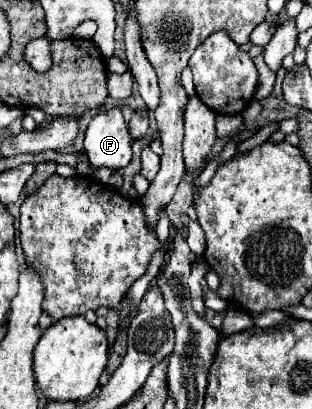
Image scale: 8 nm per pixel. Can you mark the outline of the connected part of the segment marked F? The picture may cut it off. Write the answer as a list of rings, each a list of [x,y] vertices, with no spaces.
[[[119,107],[91,119],[85,133],[85,153],[95,167],[119,169],[131,161],[131,135]]]

